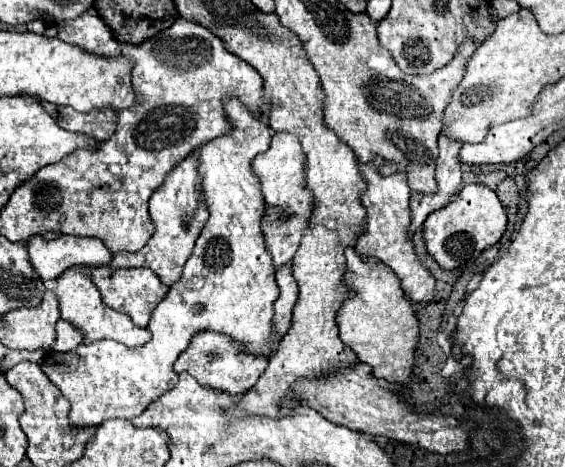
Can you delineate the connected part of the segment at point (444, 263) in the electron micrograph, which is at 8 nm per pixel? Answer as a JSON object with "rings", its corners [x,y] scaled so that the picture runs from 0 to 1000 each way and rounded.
{"rings":[[[821,396],[807,426],[789,443],[761,456],[750,478],[750,520],[758,542],[772,555],[782,576],[807,576],[818,563],[835,567],[846,546],[885,516],[899,482],[896,448],[881,418],[860,396]]]}

